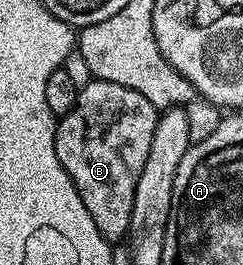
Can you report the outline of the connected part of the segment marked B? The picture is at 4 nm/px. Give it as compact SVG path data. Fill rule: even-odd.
M92 79L78 89L74 107L57 120L54 151L58 151L58 163L62 163L66 175L70 175L78 195L82 195L82 203L86 203L86 211L90 211L90 219L98 223L98 231L102 231L109 243L119 242L128 232L134 191L138 187L142 167L146 167L150 145L154 143L157 116L158 110L150 103L150 99L146 99L146 95L138 95L138 91L122 87L122 83Z

